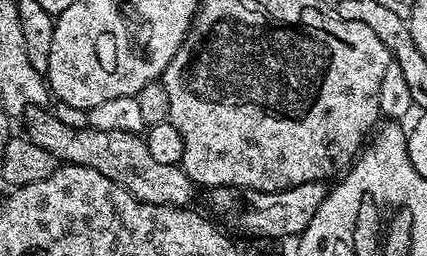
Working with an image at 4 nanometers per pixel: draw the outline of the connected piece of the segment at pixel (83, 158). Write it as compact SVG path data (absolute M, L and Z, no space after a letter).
M47 109L32 110L26 116L25 122L27 122L26 138L41 146L41 148L47 149L49 153L53 153L53 156L64 164L76 163L82 167L97 169L101 173L105 173L105 177L109 177L109 181L121 185L134 199L140 199L142 203L152 203L162 207L186 208L190 204L187 202L194 197L195 191L197 192L196 184L191 182L190 177L184 173L182 166L174 167L173 165L158 163L149 154L146 138L139 135L121 133L120 131L106 131L105 129L89 126L81 129L69 129L69 125L64 125L61 121L57 121L55 114Z

